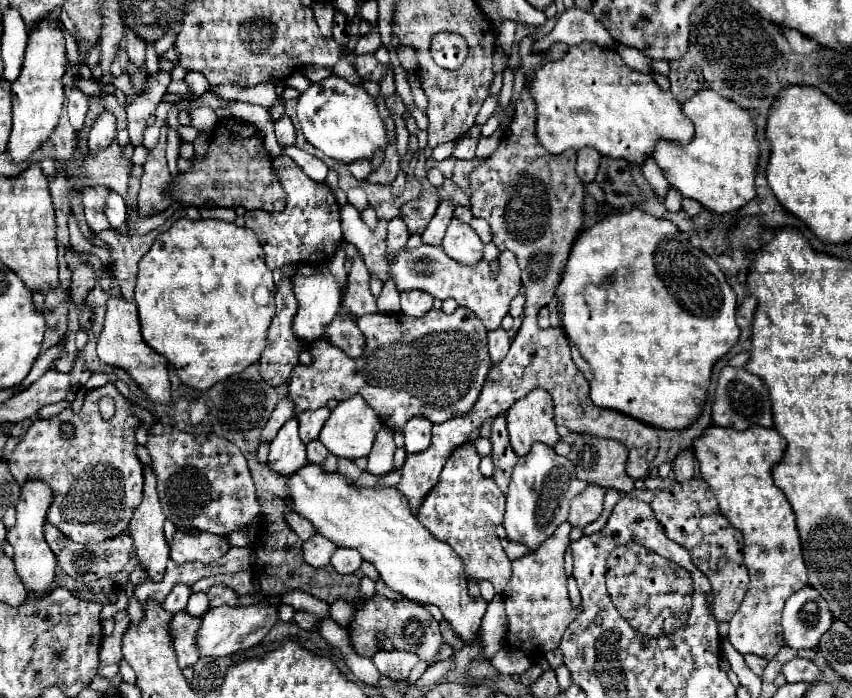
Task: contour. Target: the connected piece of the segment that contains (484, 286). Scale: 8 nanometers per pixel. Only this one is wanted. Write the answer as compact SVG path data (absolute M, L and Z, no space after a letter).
M418 246L416 250L400 250L388 268L392 272L398 290L424 290L432 298L438 300L448 300L454 298L458 306L464 306L472 310L486 326L486 330L496 330L502 322L502 318L508 314L508 306L512 298L520 292L522 282L520 282L520 266L516 262L516 256L508 250L500 252L498 256L500 268L498 272L492 272L486 260L480 260L472 266L462 266L460 262L448 258L444 254L442 246Z

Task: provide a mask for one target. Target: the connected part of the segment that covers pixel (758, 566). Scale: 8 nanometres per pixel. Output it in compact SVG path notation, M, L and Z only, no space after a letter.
M710 426L708 430L704 430L702 436L698 436L692 442L696 460L700 462L702 478L714 490L720 512L744 536L744 564L750 572L750 584L748 584L748 592L742 600L740 610L730 620L728 640L732 642L732 646L738 652L742 652L742 654L752 652L752 654L764 656L768 660L784 646L780 614L782 614L786 598L792 596L794 592L798 592L800 588L808 586L806 566L804 566L804 558L802 558L802 546L800 546L800 538L798 538L798 530L796 530L796 522L794 522L794 512L792 512L784 492L774 486L772 474L770 474L772 466L776 462L780 462L784 446L786 446L786 440L774 428L764 428L764 426L750 426L750 430L744 430L744 432L738 432L732 428Z

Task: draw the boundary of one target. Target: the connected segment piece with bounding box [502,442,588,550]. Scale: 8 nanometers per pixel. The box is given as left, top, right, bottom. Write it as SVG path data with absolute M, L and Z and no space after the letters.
M542 442L532 446L530 454L526 454L514 466L512 482L508 486L506 514L502 522L506 528L508 540L524 542L532 550L538 548L568 518L572 498L578 496L586 486L588 486L586 482L576 478L576 472L570 460L558 456L550 446L544 446Z

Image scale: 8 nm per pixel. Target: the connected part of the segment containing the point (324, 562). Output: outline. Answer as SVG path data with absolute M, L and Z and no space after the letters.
M314 534L308 542L302 544L302 554L304 560L310 566L328 566L330 564L330 556L336 550L336 544L330 542L328 538L324 538L322 534Z

